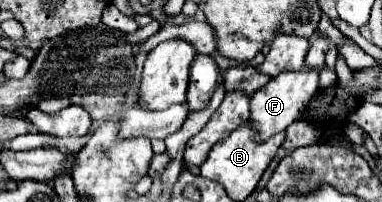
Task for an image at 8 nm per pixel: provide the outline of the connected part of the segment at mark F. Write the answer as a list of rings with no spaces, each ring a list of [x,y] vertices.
[[[302,67],[298,71],[284,71],[284,73],[278,73],[276,77],[272,77],[268,85],[264,85],[262,89],[258,89],[252,95],[250,123],[260,129],[262,139],[268,139],[268,137],[284,131],[290,123],[294,123],[300,117],[302,109],[306,109],[308,101],[312,101],[312,97],[318,93],[318,77],[320,77],[320,69]]]

